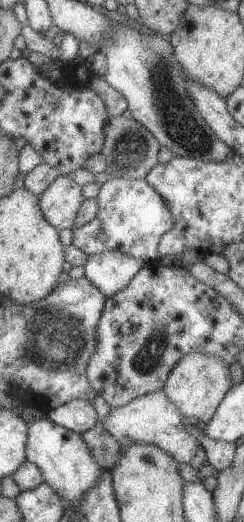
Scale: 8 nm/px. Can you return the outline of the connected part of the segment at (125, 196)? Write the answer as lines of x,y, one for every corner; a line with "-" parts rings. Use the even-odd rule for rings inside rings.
110,178
98,193
99,212
96,219
82,227
72,229
72,243
87,254
120,250
144,263
157,262
161,236
173,227
173,214
147,178
131,180

